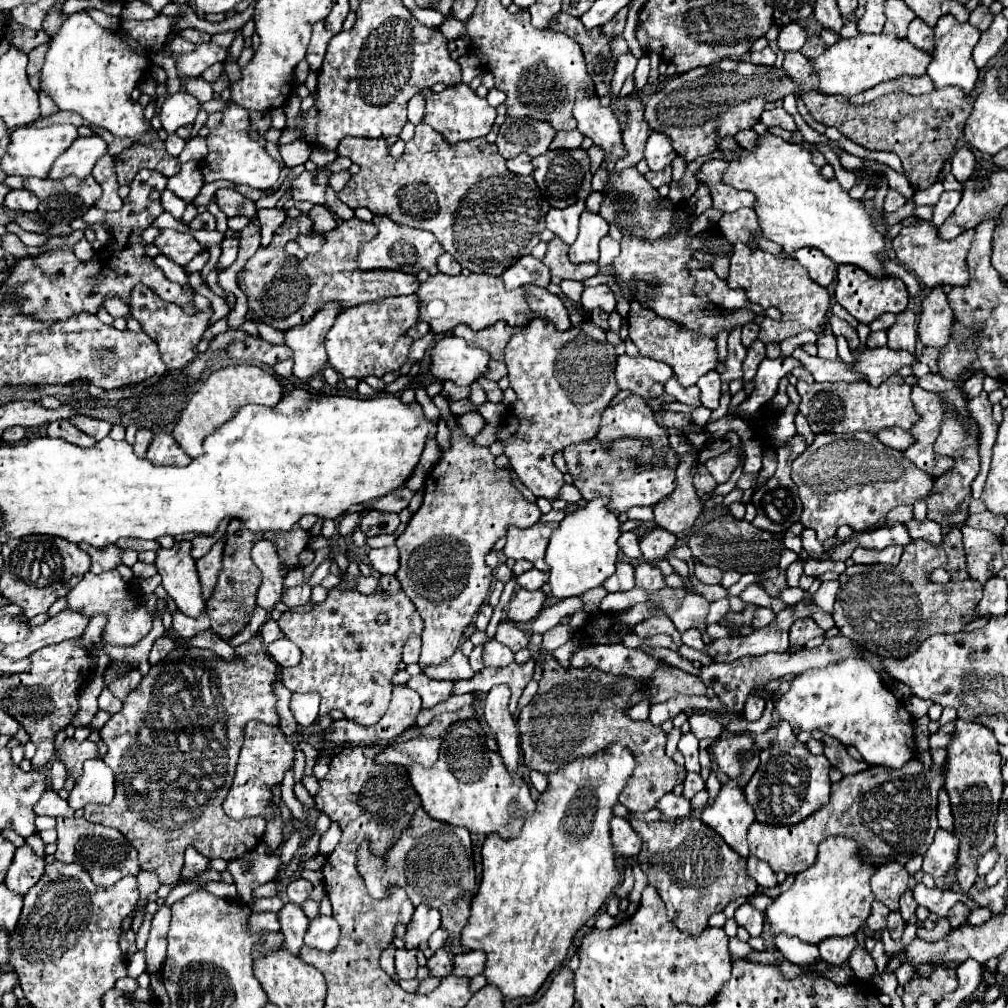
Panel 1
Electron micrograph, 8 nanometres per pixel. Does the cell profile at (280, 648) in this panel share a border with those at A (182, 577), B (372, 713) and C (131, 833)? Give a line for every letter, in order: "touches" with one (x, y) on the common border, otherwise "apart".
A: apart
B: touches (298, 648)
C: touches (271, 658)

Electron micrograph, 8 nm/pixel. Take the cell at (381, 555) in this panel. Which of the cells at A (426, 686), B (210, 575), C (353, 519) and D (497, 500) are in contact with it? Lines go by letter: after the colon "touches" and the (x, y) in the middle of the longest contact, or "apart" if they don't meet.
A: apart
B: apart
C: apart
D: touches (398, 559)

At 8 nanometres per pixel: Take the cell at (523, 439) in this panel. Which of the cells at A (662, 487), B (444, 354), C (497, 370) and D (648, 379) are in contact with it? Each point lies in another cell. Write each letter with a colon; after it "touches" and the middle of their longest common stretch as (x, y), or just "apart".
A: touches (578, 443)
B: apart
C: touches (506, 368)
D: touches (614, 374)

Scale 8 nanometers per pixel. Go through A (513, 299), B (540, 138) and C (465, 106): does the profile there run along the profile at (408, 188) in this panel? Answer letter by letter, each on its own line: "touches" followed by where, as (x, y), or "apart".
A: touches (485, 274)
B: touches (499, 152)
C: touches (446, 139)

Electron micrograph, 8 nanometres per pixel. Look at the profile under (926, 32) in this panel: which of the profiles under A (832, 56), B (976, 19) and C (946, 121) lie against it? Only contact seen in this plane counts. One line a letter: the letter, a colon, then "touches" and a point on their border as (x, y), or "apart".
A: touches (918, 46)
B: apart
C: apart

